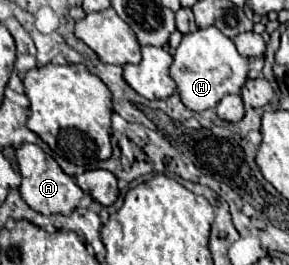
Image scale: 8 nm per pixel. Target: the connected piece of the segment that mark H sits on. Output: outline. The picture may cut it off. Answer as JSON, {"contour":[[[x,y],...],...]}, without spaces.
{"contour":[[[215,26],[185,34],[179,48],[175,50],[171,64],[171,78],[177,82],[181,102],[195,112],[215,108],[223,96],[237,94],[247,80],[247,72],[247,58],[243,58],[237,52],[233,40],[221,34],[221,30],[217,30]]]}

